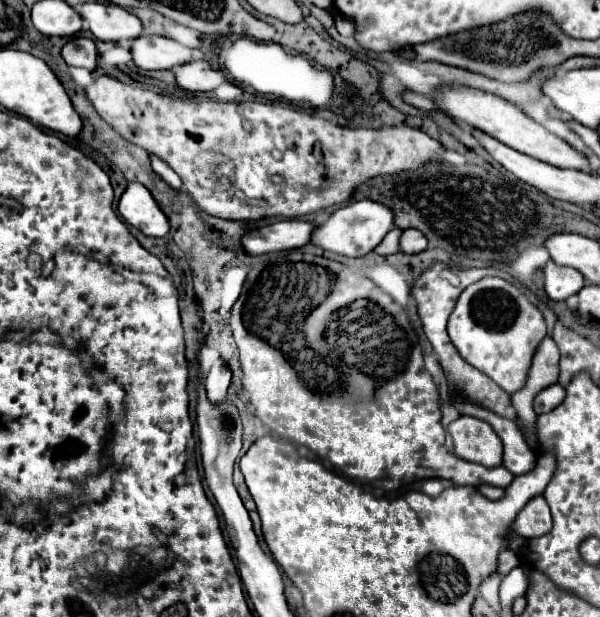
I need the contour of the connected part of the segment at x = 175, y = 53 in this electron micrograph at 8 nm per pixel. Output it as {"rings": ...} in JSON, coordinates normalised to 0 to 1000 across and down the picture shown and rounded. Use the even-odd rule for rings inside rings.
{"rings":[[[237,57],[220,66],[220,92],[233,112],[290,112],[323,96],[323,83],[277,60]]]}

